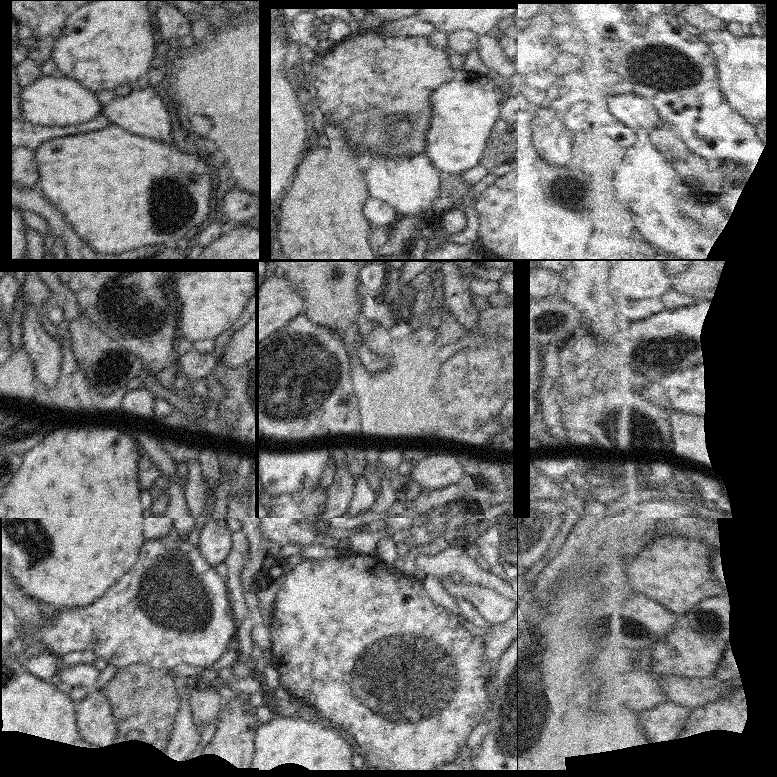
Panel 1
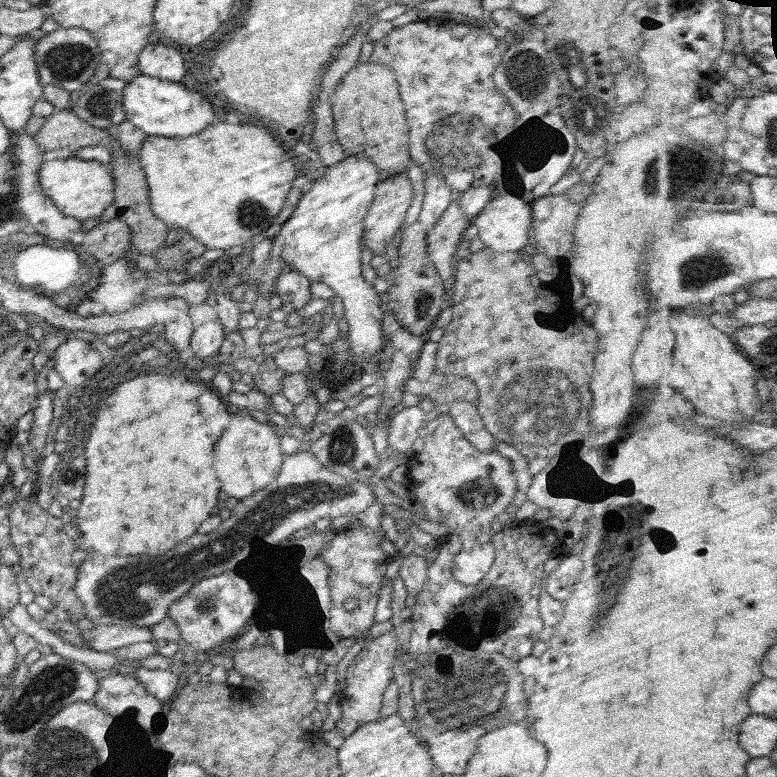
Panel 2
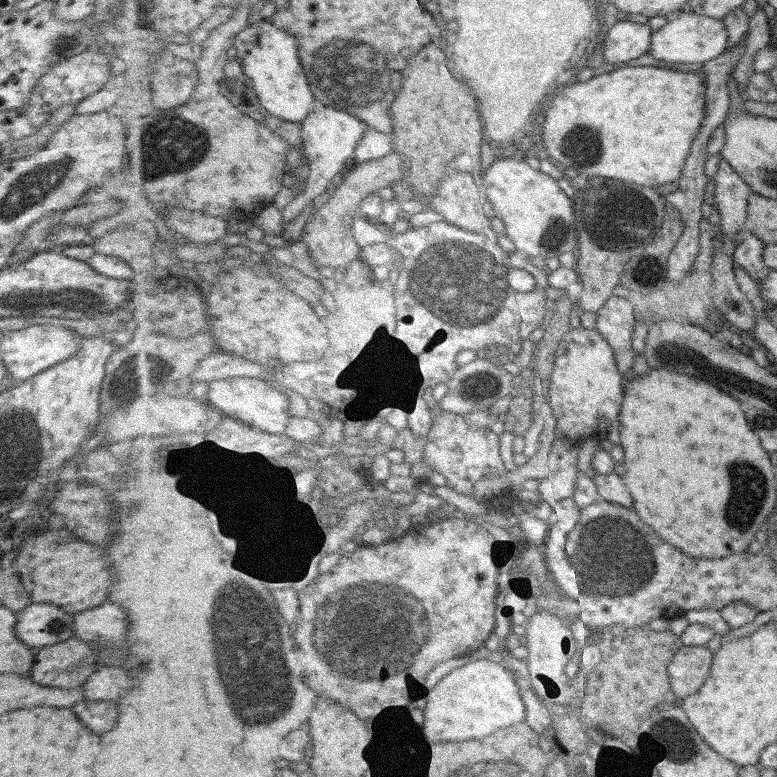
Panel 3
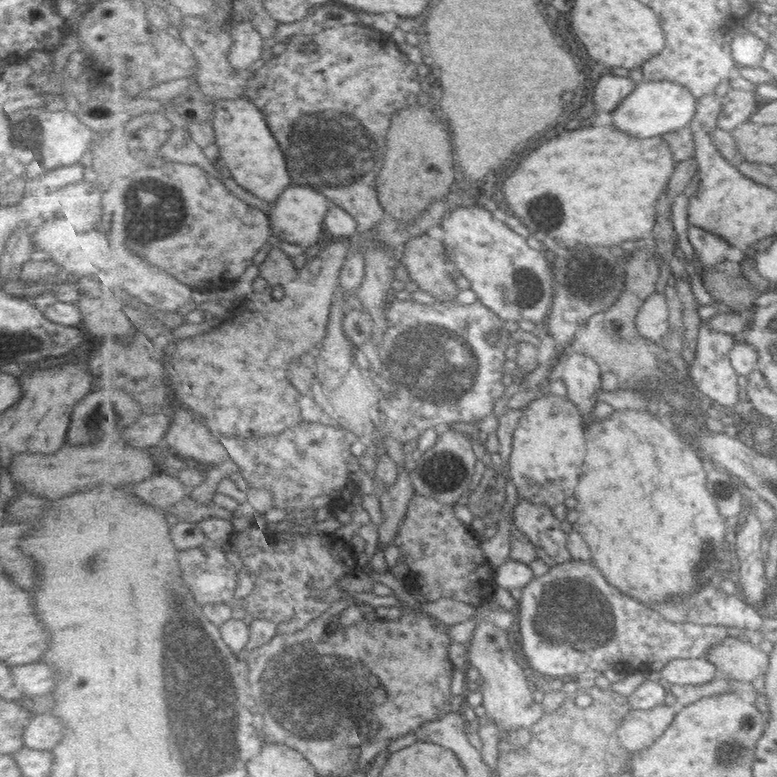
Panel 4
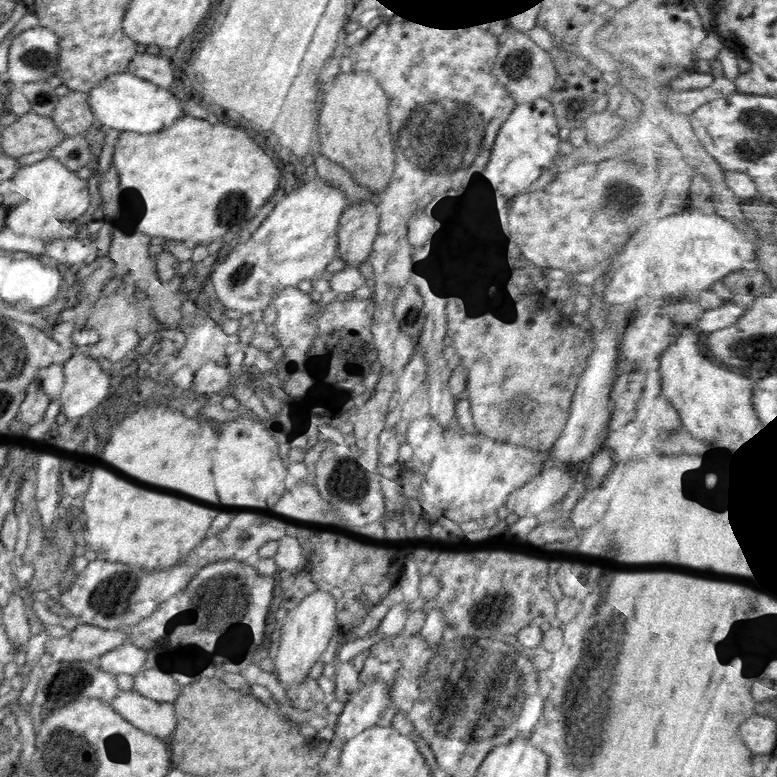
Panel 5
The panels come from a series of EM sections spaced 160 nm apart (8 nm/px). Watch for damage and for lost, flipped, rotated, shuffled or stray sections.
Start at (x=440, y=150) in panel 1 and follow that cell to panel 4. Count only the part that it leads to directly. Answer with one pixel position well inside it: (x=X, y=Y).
(x=246, y=148)

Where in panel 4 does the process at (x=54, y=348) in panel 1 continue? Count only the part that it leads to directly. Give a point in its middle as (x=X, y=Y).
(x=710, y=249)

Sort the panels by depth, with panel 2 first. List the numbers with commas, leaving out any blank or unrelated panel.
2, 5, 4, 3, 1

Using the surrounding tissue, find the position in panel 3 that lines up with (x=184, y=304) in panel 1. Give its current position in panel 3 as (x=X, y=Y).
(x=572, y=223)

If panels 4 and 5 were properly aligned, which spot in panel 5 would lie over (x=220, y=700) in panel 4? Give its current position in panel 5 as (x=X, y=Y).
(x=565, y=706)

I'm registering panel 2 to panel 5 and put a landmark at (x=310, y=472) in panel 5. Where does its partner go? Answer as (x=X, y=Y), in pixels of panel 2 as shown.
(x=302, y=451)

